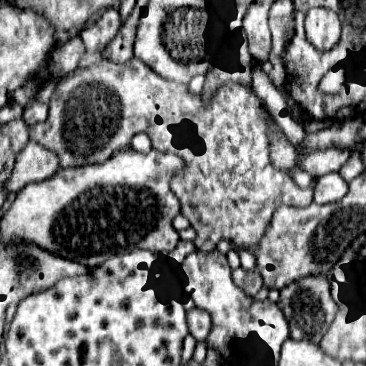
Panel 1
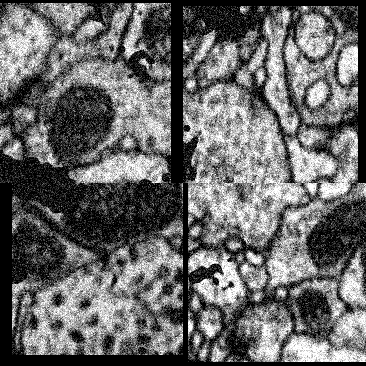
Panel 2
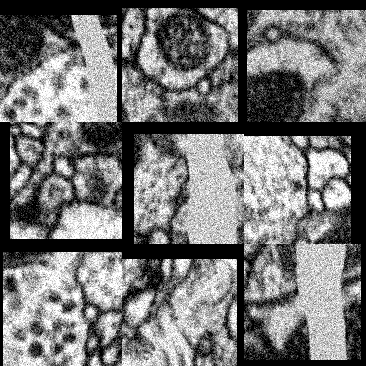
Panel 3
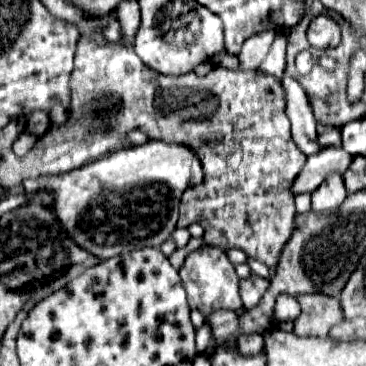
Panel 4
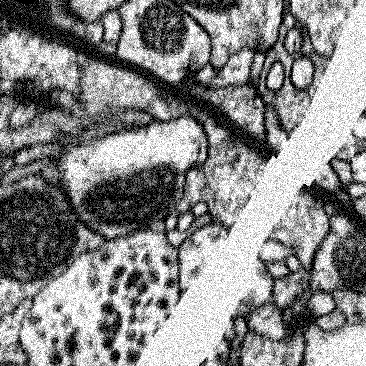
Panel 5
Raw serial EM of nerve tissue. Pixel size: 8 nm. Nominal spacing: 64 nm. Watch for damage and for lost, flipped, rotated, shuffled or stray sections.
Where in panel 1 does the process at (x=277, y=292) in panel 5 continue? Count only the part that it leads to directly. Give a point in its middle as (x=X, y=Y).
(x=251, y=282)

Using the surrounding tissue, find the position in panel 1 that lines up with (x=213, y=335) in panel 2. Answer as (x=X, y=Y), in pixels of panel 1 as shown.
(x=208, y=340)

